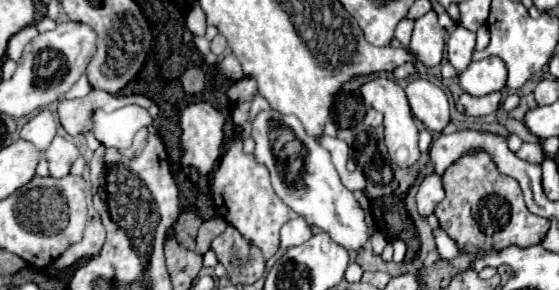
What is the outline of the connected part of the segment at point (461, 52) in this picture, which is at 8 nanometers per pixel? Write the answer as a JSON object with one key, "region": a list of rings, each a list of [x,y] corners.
{"region":[[[456,26],[456,30],[450,34],[446,48],[448,48],[448,60],[458,73],[463,72],[472,60],[476,44],[476,34],[468,32],[464,26]]]}

